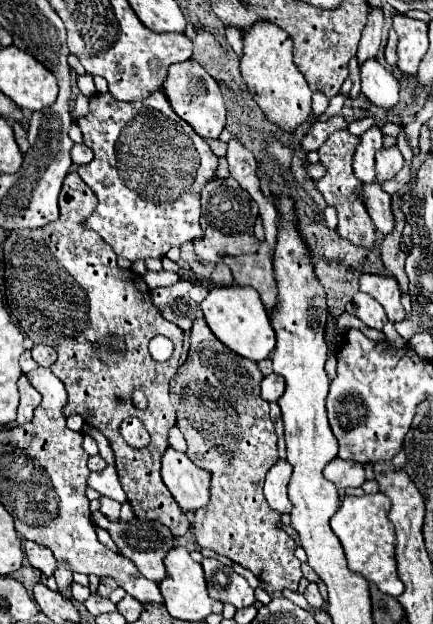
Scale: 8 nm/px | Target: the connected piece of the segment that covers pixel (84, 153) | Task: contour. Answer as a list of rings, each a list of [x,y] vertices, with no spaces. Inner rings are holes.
[[[76,144],[72,148],[72,162],[76,162],[76,164],[88,164],[92,158],[94,158],[94,154],[92,154],[92,150],[86,144]]]

